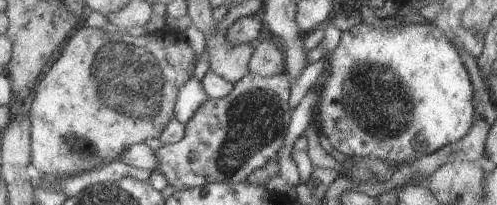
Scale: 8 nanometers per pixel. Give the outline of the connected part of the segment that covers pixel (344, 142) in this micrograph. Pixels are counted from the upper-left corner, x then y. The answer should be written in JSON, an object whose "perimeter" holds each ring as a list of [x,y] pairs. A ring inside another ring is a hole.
{"perimeter":[[[431,21],[423,24],[403,22],[391,28],[376,28],[371,24],[362,22],[344,30],[340,38],[338,46],[331,53],[324,55],[328,63],[324,75],[320,79],[319,112],[315,116],[316,128],[319,133],[325,134],[329,138],[333,148],[349,157],[369,156],[369,158],[387,160],[391,164],[391,168],[397,168],[399,164],[405,164],[407,160],[415,160],[417,156],[434,153],[438,148],[443,148],[443,146],[457,142],[463,136],[467,136],[469,128],[473,126],[475,116],[475,103],[473,101],[475,100],[473,98],[475,90],[471,85],[467,68],[465,68],[465,64],[463,64],[456,49],[456,43],[447,38],[441,27]]]}

